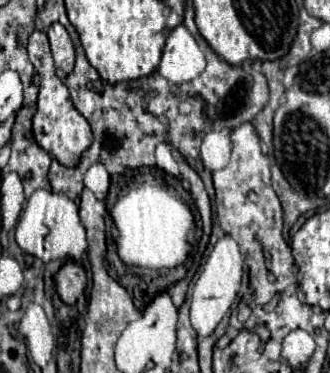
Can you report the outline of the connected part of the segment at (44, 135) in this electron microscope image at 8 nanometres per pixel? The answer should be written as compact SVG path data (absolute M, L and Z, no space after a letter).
M33 31L31 33L27 53L29 53L29 61L35 65L35 71L37 71L39 79L41 79L39 81L37 111L33 115L35 141L47 153L51 153L61 165L73 167L73 165L77 165L79 157L87 151L87 147L93 143L91 127L89 127L87 119L83 119L83 115L71 103L71 95L69 95L69 89L65 87L65 83L55 75L55 63L53 63L53 57L51 57L47 35L43 31Z

